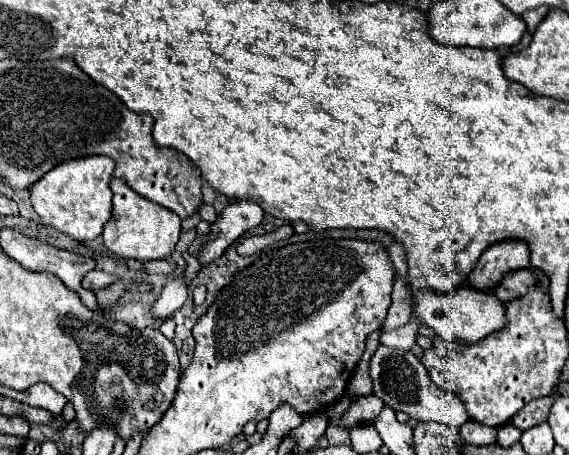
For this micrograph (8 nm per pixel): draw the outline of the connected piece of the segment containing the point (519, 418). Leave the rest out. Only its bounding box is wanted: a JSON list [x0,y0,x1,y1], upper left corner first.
[512,397,552,431]

